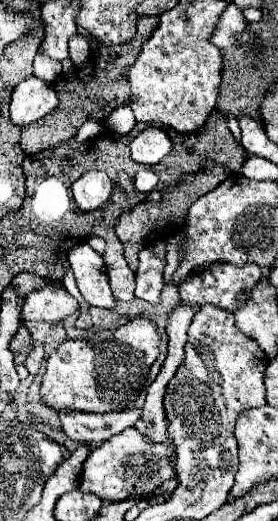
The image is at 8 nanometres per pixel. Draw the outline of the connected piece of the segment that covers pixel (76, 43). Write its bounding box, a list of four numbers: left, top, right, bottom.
[69,34,89,68]

